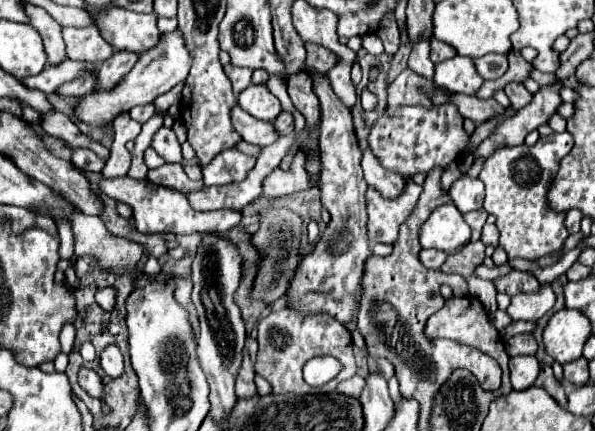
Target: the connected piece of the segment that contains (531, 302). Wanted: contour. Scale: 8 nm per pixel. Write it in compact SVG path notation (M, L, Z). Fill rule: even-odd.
M541 285L539 293L521 293L511 297L511 305L507 307L507 313L513 321L537 321L541 319L551 307L555 305L555 293L551 285Z

